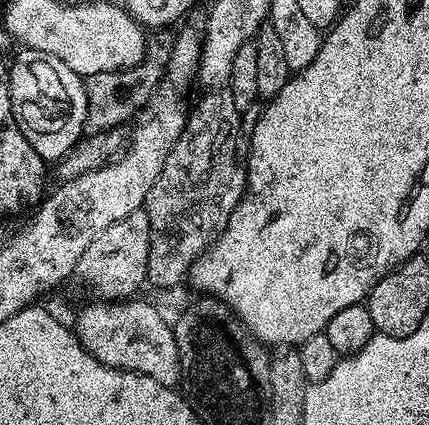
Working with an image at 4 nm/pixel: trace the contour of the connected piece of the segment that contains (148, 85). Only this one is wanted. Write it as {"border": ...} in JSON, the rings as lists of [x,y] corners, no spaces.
{"border":[[[151,37],[146,43],[146,54],[138,66],[85,75],[86,95],[88,96],[85,129],[87,135],[106,134],[110,130],[125,127],[125,122],[129,123],[145,107],[147,100],[154,95],[158,81],[162,79],[163,69],[170,59],[171,45],[169,37]]]}

